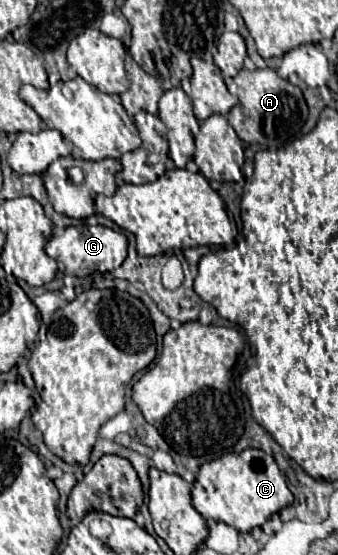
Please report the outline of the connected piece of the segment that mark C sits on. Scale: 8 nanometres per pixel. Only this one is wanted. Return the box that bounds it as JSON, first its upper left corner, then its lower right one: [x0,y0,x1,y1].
[192,448,294,532]

